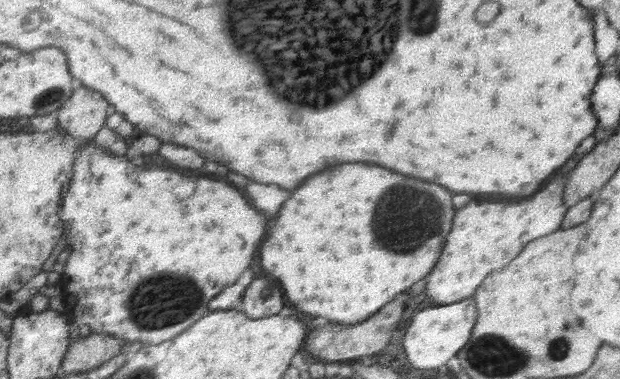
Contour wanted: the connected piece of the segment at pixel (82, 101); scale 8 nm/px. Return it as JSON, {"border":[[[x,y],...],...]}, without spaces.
{"border":[[[84,86],[59,111],[62,128],[76,138],[95,138],[106,126],[114,106],[103,93]]]}

